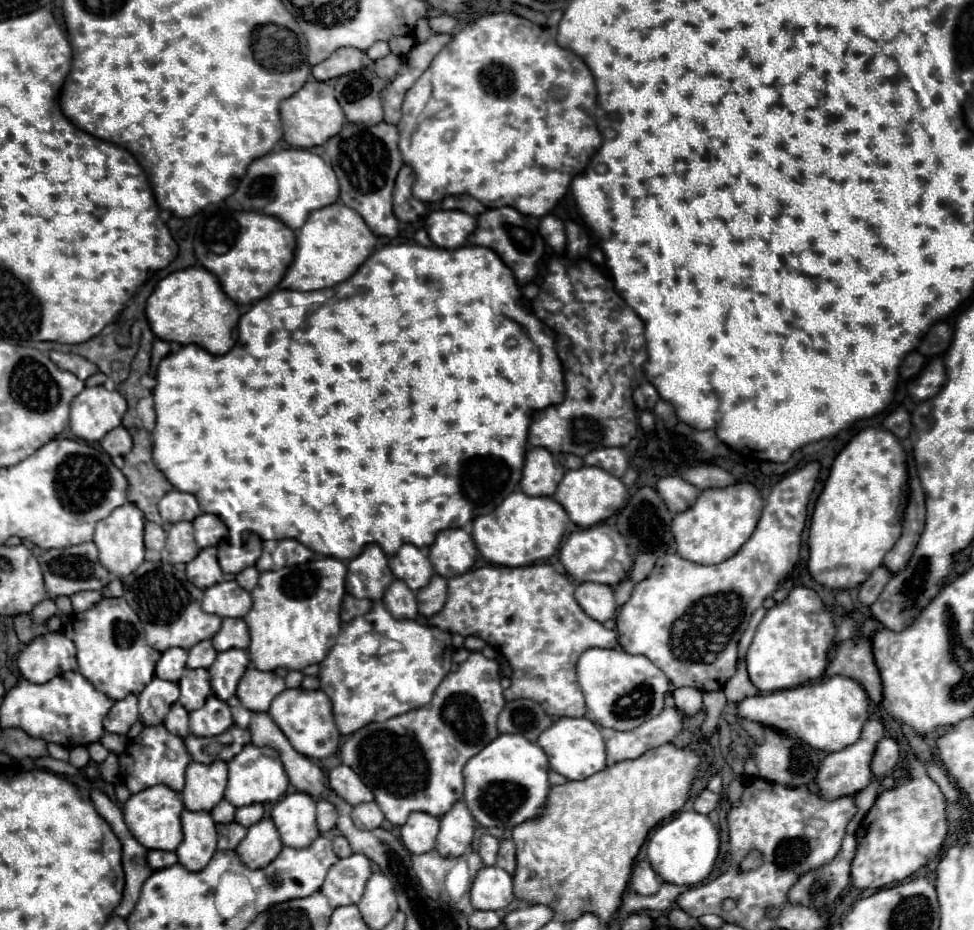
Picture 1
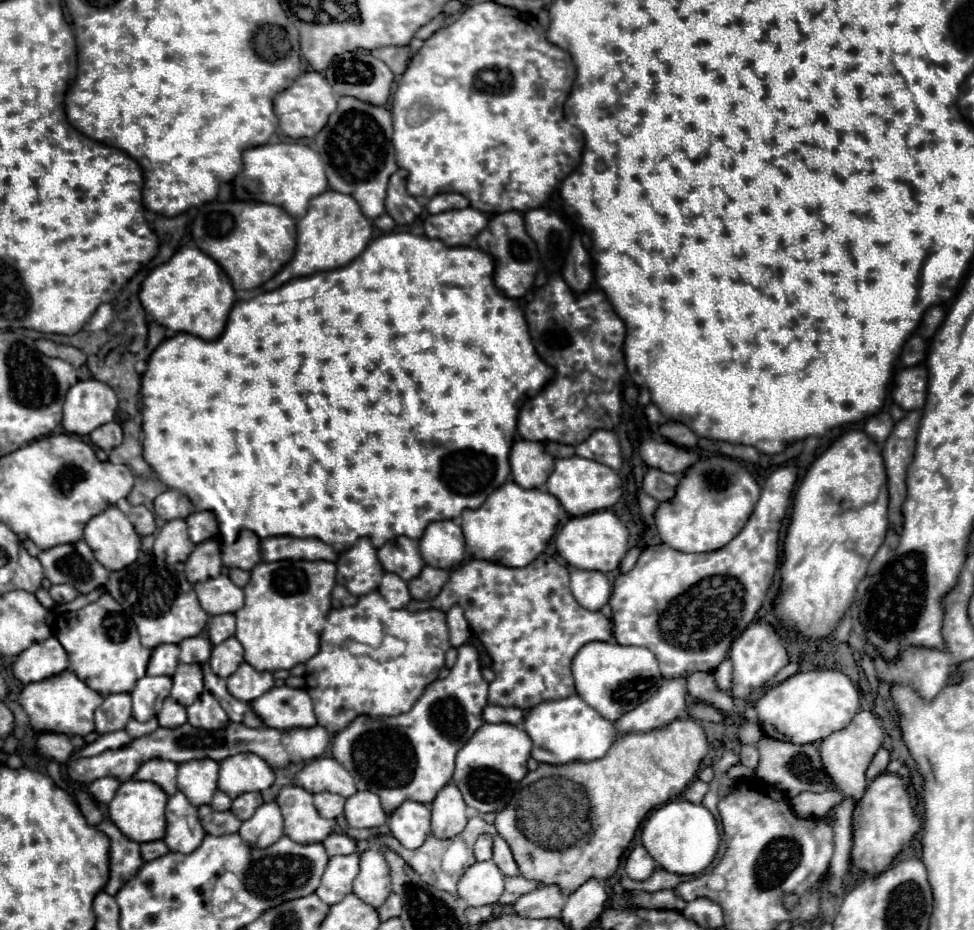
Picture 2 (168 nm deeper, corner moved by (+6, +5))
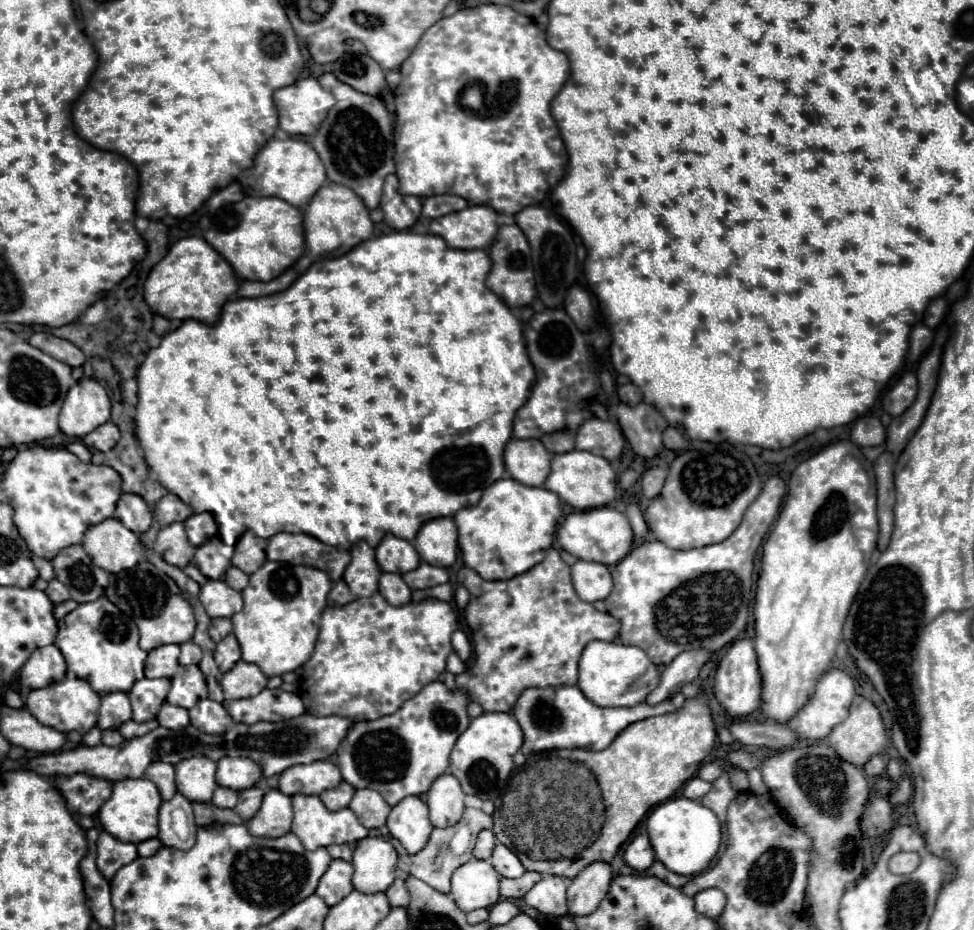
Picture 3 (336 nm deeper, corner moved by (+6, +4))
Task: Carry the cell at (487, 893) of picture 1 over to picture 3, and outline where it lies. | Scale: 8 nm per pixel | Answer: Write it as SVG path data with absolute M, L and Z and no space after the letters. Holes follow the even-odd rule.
M472 857L468 863L460 865L454 871L452 897L464 913L470 913L478 907L492 907L496 905L496 901L500 901L498 881L500 875L490 861Z

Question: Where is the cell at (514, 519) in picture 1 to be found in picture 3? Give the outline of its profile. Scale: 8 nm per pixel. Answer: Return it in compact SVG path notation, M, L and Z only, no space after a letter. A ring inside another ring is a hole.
M500 479L484 491L478 505L464 507L454 515L462 559L488 581L526 573L550 549L560 515L562 507L556 493L544 487L526 487L514 479Z

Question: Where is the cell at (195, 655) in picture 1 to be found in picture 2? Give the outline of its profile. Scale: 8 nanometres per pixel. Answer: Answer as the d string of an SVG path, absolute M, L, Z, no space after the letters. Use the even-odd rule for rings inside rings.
M200 636L194 638L186 638L180 642L180 662L198 662L204 664L210 658L212 652L212 644Z

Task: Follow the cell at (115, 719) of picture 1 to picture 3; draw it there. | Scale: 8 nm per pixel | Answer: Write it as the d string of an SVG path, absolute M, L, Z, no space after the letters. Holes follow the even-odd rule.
M108 693L102 697L98 713L100 729L118 729L128 719L132 719L132 707L126 693Z

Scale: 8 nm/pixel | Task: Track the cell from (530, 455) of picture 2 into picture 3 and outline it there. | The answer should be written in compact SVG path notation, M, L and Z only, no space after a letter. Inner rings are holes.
M510 439L504 449L504 463L510 477L522 485L544 485L550 473L552 453L538 439Z

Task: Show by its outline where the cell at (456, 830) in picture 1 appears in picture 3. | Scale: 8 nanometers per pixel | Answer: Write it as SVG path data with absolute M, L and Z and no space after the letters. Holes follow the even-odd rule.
M450 773L440 775L426 793L430 821L434 827L452 827L464 813L464 791Z

